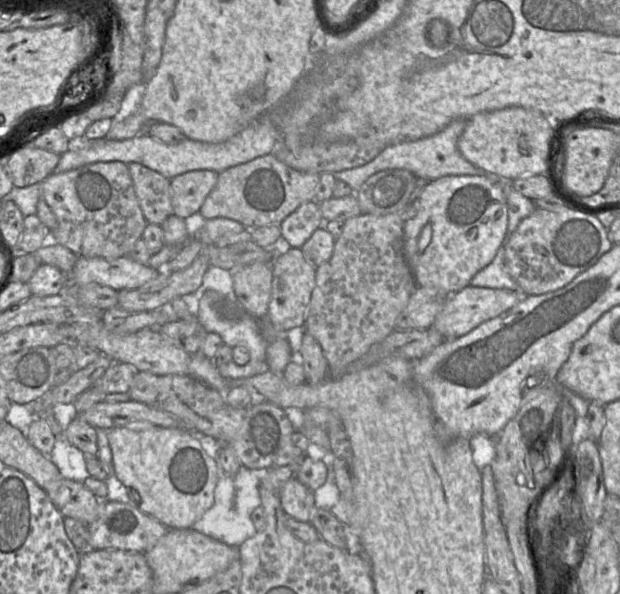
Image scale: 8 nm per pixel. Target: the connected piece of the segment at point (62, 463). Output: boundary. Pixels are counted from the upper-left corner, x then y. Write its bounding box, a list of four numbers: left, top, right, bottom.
[49,435,90,483]

